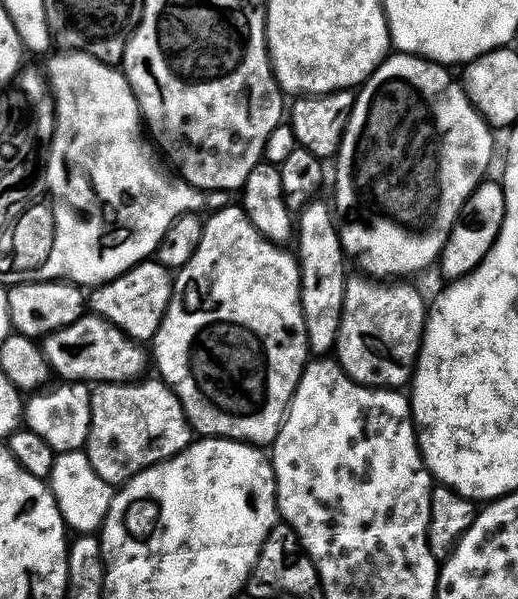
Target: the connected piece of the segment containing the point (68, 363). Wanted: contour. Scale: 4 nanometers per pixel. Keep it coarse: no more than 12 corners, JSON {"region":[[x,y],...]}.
{"region":[[105,318],[42,343],[67,382],[142,379],[149,354]]}

